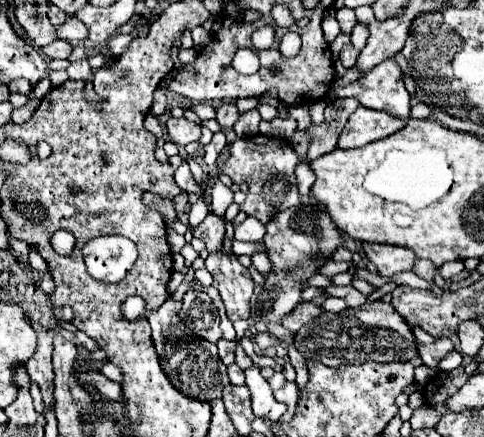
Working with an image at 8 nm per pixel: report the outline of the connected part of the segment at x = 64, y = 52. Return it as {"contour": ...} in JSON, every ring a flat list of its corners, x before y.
{"contour":[[54,40,50,46,44,46,42,52,48,58,68,58,70,52,72,52,72,44,66,42,66,40]]}

